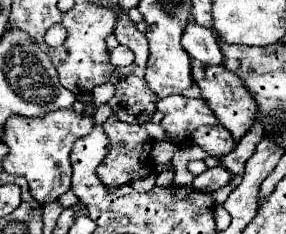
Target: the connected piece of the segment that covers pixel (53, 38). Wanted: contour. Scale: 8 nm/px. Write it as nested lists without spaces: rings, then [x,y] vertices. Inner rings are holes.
[[[55,24],[52,26],[45,34],[45,42],[53,47],[56,48],[63,44],[67,37],[67,31],[62,24]]]

